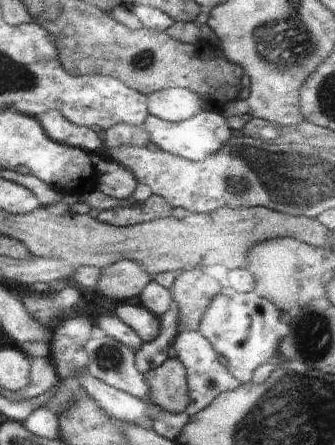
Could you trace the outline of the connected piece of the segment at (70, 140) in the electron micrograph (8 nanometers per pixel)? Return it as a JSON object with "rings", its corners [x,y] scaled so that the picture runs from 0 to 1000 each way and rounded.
{"rings":[[[143,249],[143,254],[119,254],[119,267],[107,263],[143,299],[143,308],[155,308],[170,319],[188,319],[215,330],[251,335],[254,342],[278,344],[290,351],[307,351],[316,330],[307,317],[293,312],[290,294],[257,283],[215,281],[209,272],[197,272],[179,249]]]}

